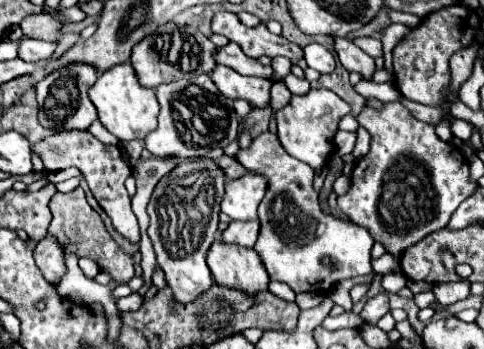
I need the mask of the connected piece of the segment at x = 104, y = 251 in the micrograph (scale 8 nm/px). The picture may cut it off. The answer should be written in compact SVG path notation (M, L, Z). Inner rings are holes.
M75 188L73 192L65 192L65 194L57 192L51 198L49 208L51 208L51 214L53 214L53 220L51 220L51 226L49 226L47 234L55 238L55 242L59 244L59 248L65 254L75 254L77 258L91 258L91 260L95 260L97 266L101 268L101 272L107 272L111 276L111 280L119 282L119 284L127 284L135 276L133 274L133 258L127 256L115 244L115 240L109 236L101 216L89 206L83 188ZM65 230L79 230L79 240L69 238Z

